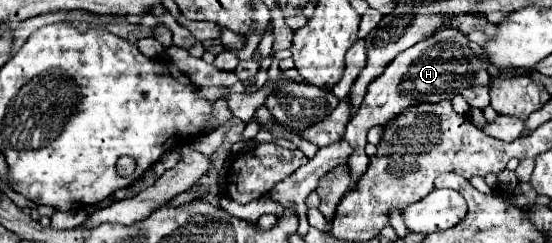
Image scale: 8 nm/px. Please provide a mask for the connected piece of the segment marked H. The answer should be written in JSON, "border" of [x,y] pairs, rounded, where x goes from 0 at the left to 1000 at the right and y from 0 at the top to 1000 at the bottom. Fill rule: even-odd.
{"border":[[[801,111],[793,128],[793,152],[768,160],[743,202],[717,226],[717,243],[696,284],[688,317],[681,317],[670,342],[670,366],[649,449],[649,465],[630,506],[623,572],[641,597],[641,646],[634,646],[630,687],[638,712],[638,761],[649,753],[652,720],[667,695],[667,646],[659,630],[663,597],[663,547],[678,514],[699,514],[707,490],[728,473],[746,432],[761,424],[793,424],[801,407],[815,416],[819,391],[833,383],[844,350],[880,350],[888,333],[888,309],[880,292],[880,259],[873,243],[855,235],[855,202],[848,193],[848,152],[833,119],[812,119]]]}

